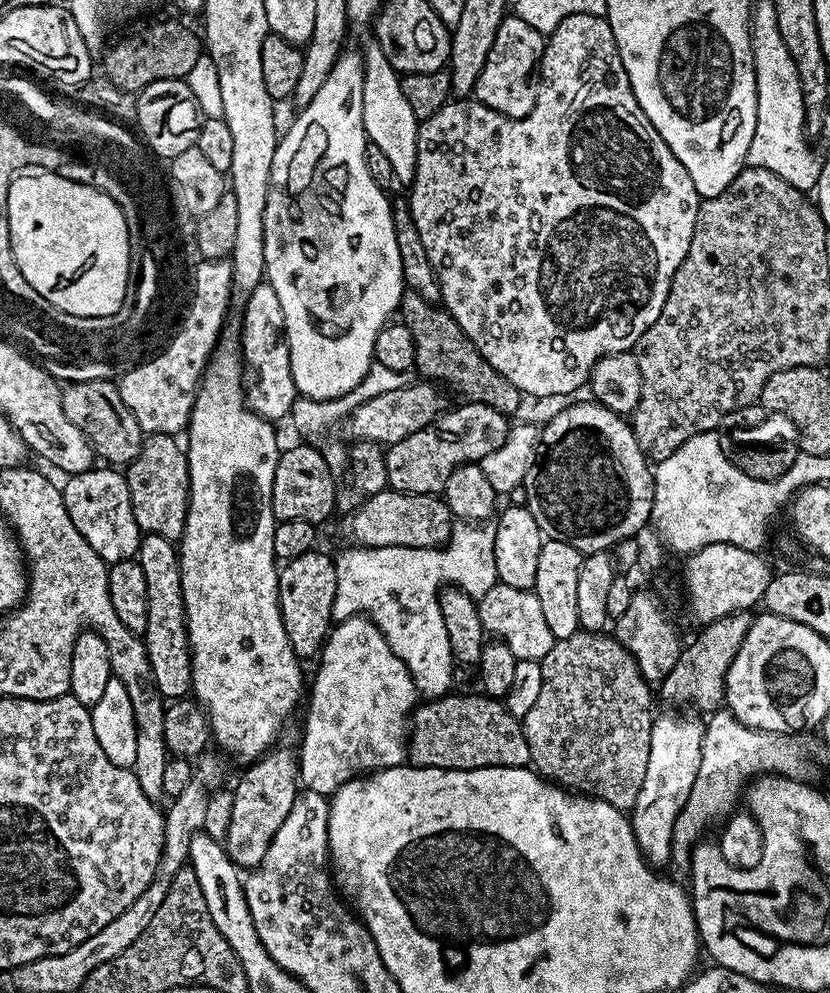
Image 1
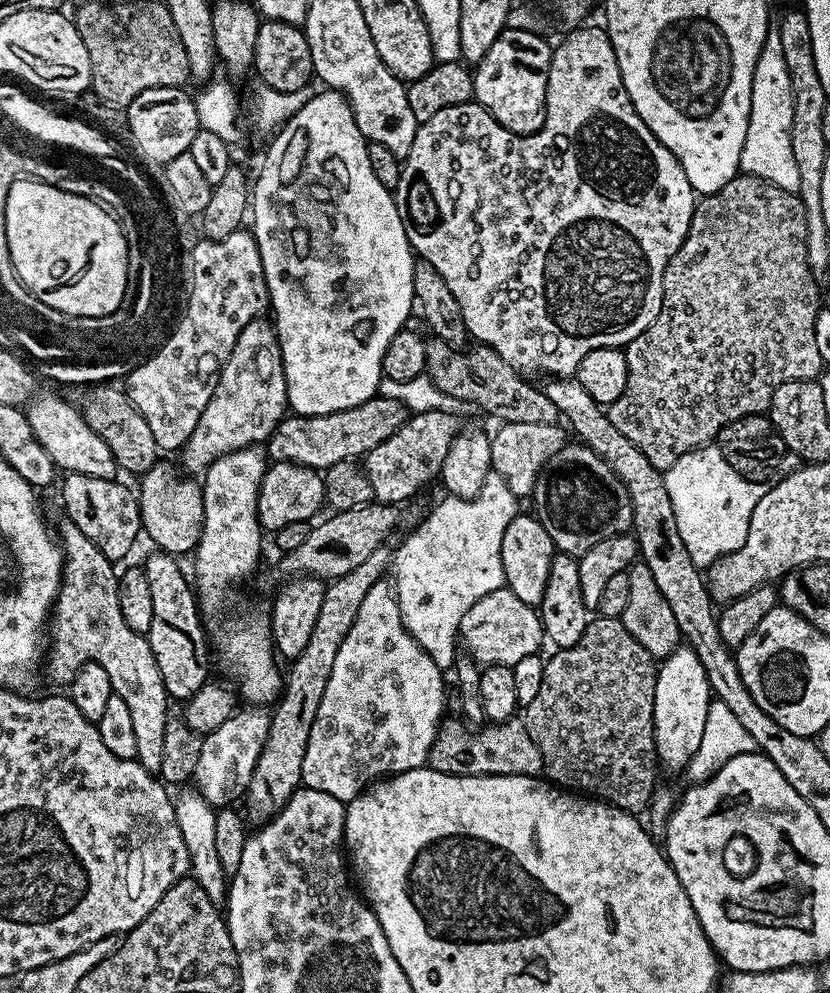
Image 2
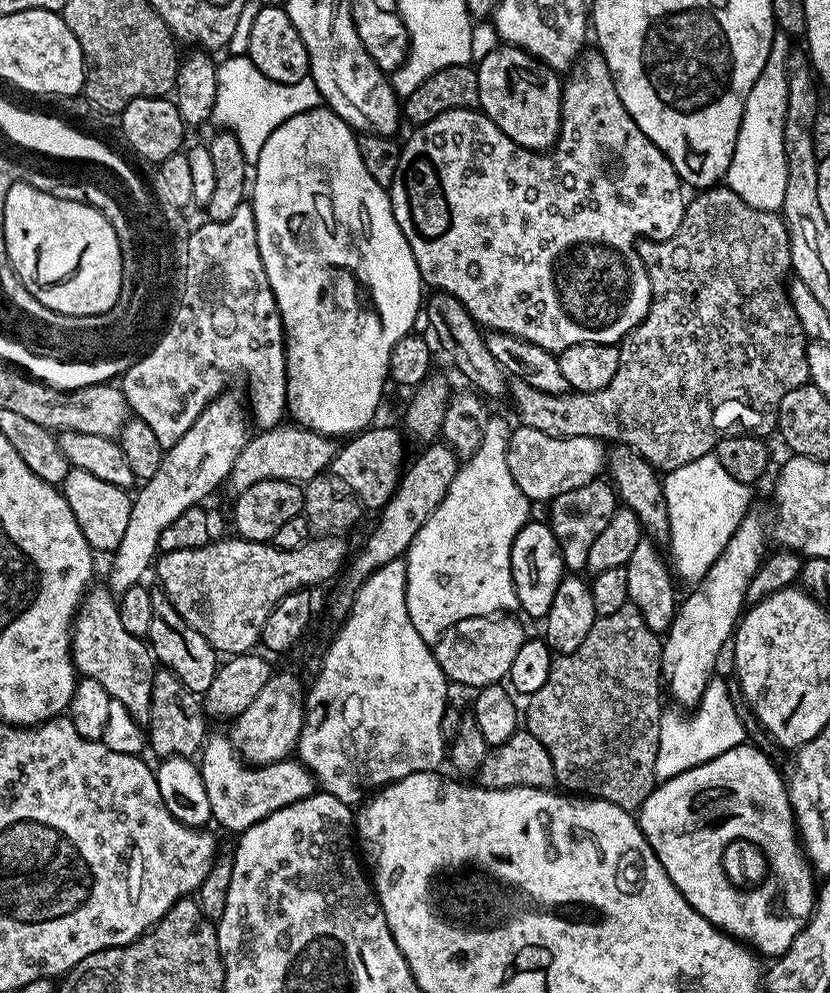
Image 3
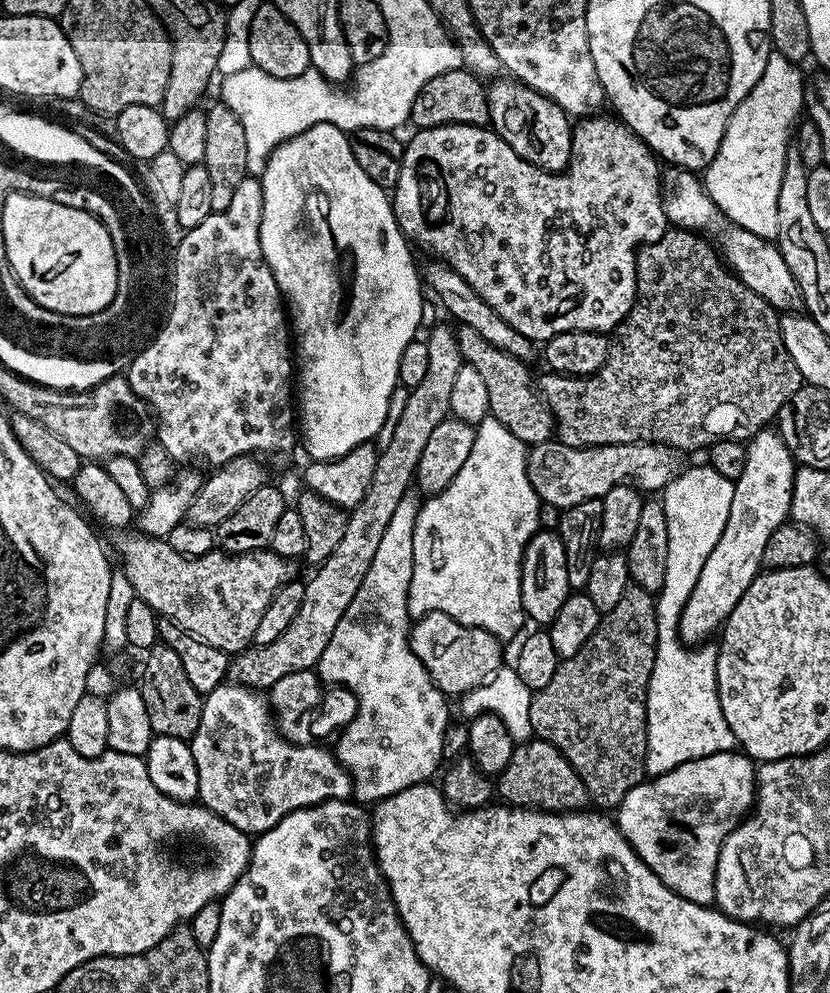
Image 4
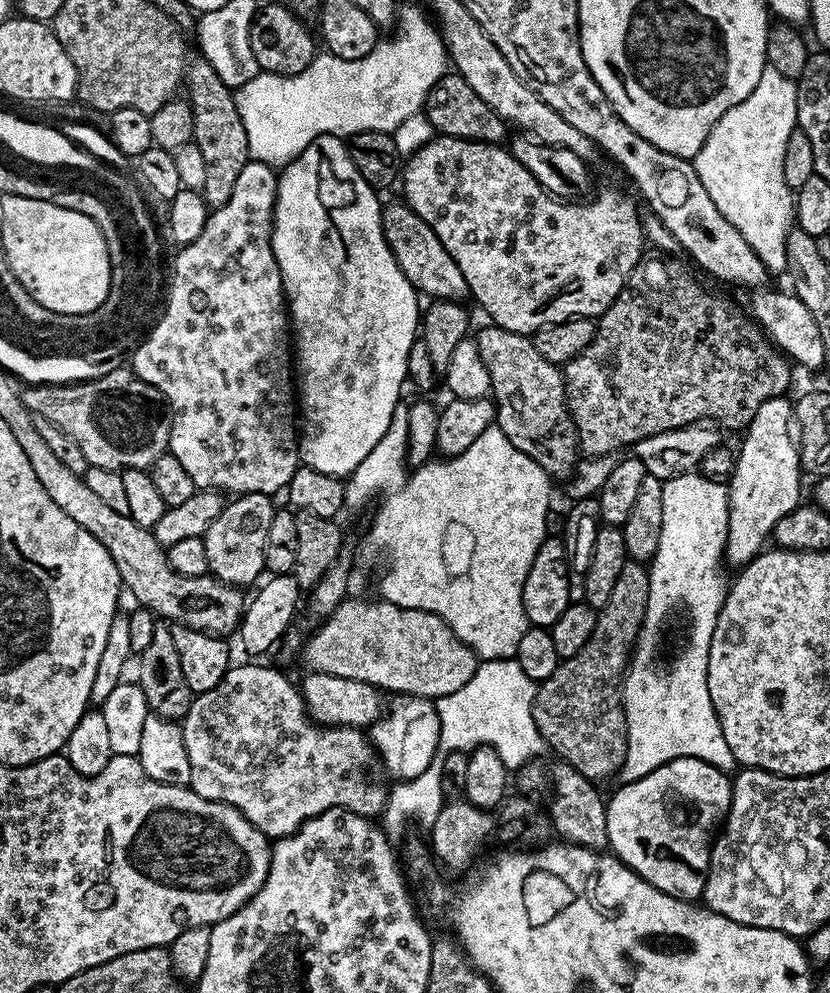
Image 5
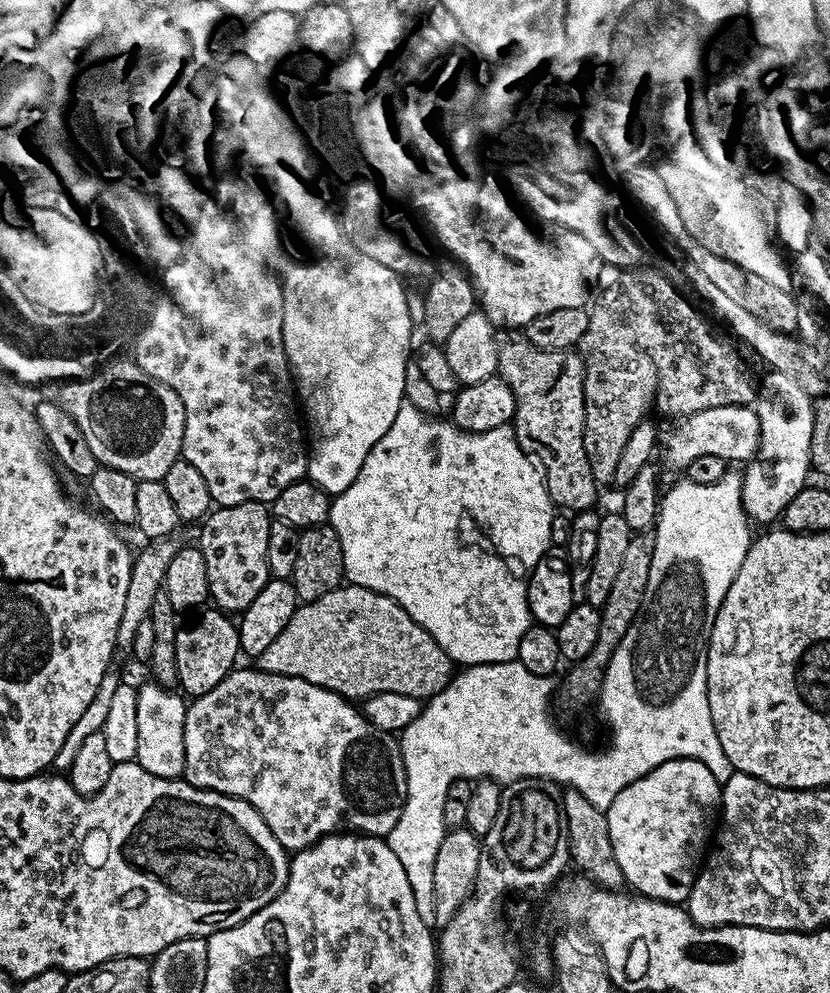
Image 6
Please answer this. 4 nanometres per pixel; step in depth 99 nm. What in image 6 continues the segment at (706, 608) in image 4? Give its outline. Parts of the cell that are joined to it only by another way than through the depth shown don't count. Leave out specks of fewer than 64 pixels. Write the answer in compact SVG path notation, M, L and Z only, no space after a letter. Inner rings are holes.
M769 371L768 377L761 379L758 384L758 391L755 398L756 417L758 418L758 426L760 427L760 445L756 451L753 459L747 461L745 472L742 472L742 479L740 482L740 489L742 490L742 502L744 503L744 513L747 514L749 521L760 524L768 524L771 520L779 521L784 514L785 506L790 502L790 498L794 498L794 494L798 494L798 490L802 490L809 483L808 472L812 468L812 455L810 454L810 442L814 434L814 410L812 405L814 403L813 397L806 394L806 390L802 390L802 386L798 386L798 382L794 382L794 378L790 378L787 374L781 372Z

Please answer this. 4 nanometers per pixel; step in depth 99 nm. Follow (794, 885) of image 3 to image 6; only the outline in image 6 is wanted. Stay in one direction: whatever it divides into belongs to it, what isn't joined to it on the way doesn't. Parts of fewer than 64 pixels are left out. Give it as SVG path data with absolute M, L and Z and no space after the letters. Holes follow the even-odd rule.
M671 760L630 782L616 795L606 809L610 842L625 885L633 893L667 904L683 905L687 901L696 881L698 861L710 840L708 823L721 811L721 791L722 781L702 762Z

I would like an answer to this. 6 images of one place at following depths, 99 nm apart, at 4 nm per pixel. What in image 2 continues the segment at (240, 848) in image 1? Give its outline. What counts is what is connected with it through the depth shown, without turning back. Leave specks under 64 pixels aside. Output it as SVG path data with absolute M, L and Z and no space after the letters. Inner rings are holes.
M381 546L374 550L374 554L370 554L370 558L366 558L366 562L362 562L362 566L350 570L350 574L342 574L336 580L327 581L314 630L310 633L302 654L298 654L298 658L287 665L282 691L270 712L266 742L262 746L262 754L258 754L258 762L246 789L246 816L251 823L253 820L253 825L267 824L284 809L286 802L301 787L302 758L306 758L310 726L314 726L314 714L318 714L322 694L326 694L326 682L330 682L330 670L334 670L338 646L342 646L346 634L350 634L350 626L354 626L354 618L358 618L358 609L362 607L370 586L377 584L389 571L393 555L391 547Z

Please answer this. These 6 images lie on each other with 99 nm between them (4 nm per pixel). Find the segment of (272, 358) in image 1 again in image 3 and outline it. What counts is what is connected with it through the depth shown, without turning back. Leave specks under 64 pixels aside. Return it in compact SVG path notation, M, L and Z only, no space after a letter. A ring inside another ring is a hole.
M221 394L217 396L215 400L210 401L204 407L202 414L198 414L194 426L190 426L190 430L186 430L186 434L182 434L182 438L178 438L178 442L174 442L174 446L167 448L162 458L162 466L158 466L154 478L143 481L139 485L140 493L135 493L132 496L130 522L126 526L126 534L122 534L122 542L118 542L115 552L111 553L110 556L112 569L108 572L106 584L107 587L112 589L113 593L125 592L130 590L130 586L141 583L147 572L149 575L150 569L160 552L162 530L166 530L166 526L170 526L181 514L186 514L186 510L203 505L205 503L203 500L223 480L225 483L231 477L234 462L238 462L238 454L242 454L242 448L246 446L246 442L250 438L250 431L248 432L250 416L245 405L244 408L240 405L238 397L228 395Z

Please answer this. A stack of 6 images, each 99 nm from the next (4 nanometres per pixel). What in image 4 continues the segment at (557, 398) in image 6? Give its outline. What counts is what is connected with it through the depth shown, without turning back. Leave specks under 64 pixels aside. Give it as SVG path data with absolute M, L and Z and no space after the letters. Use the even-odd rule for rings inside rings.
M460 326L455 329L455 334L461 361L474 366L486 385L490 397L489 413L498 418L498 422L502 422L502 426L506 426L506 430L510 430L510 434L514 434L514 438L518 438L526 446L545 444L553 439L552 411L534 387L534 376L532 380L528 373L529 365L498 350L498 346L490 346L490 342L486 342L486 338L482 338L482 334L474 330Z

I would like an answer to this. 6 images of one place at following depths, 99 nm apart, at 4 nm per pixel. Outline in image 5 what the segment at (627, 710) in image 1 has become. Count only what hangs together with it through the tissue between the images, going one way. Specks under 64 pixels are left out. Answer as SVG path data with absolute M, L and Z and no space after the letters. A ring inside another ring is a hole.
M628 559L622 574L618 574L610 602L596 613L590 642L569 660L561 660L554 674L536 689L532 713L545 745L593 782L615 777L626 758L628 727L624 721L622 685L646 618L646 602L650 602L648 574L649 569L641 561Z

